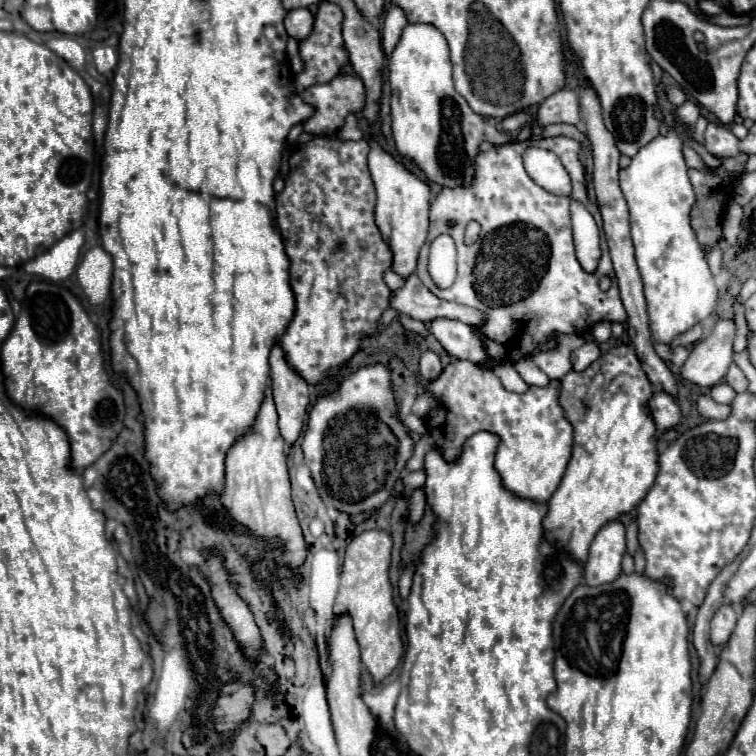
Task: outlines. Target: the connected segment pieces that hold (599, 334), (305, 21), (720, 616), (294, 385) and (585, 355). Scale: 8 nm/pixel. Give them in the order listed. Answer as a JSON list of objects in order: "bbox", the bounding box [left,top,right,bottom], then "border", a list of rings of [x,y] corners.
[{"bbox":[593,321,612,343],"border":[[[608,321],[598,322],[593,327],[593,339],[597,343],[606,342],[611,337],[612,324]]]},{"bbox":[285,8,313,42],"border":[[[299,8],[299,10],[291,10],[285,18],[285,28],[287,28],[287,34],[291,38],[295,38],[297,42],[299,40],[305,40],[305,36],[309,36],[309,32],[313,30],[313,14],[311,10],[307,8]]]},{"bbox":[711,604,737,644],"border":[[[723,604],[715,616],[711,618],[711,642],[713,644],[727,644],[727,640],[733,634],[733,628],[737,624],[737,612],[731,604]]]},{"bbox":[269,342,309,444],"border":[[[279,342],[271,350],[269,366],[273,398],[279,412],[279,430],[287,444],[293,444],[299,438],[309,406],[309,384],[289,366]]]},{"bbox":[571,342,601,372],"border":[[[585,342],[583,346],[575,348],[571,352],[571,364],[575,372],[583,372],[589,364],[593,364],[593,360],[597,360],[601,356],[601,350],[595,342]]]}]

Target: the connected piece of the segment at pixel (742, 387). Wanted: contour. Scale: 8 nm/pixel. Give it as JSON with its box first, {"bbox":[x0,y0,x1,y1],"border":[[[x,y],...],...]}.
{"bbox":[725,364,747,392],"border":[[[735,364],[729,366],[729,372],[727,372],[727,376],[725,376],[725,382],[727,382],[735,392],[745,392],[745,390],[747,390],[747,378],[745,378],[745,374],[743,374]]]}

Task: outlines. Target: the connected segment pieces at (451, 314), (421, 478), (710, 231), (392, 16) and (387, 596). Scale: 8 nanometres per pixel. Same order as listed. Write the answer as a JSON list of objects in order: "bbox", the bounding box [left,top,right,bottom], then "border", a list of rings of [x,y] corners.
[{"bbox":[391,274,485,328],"border":[[[411,274],[405,286],[391,294],[391,308],[421,322],[431,322],[435,318],[451,318],[461,320],[471,328],[481,328],[485,324],[485,314],[481,310],[439,300],[421,284],[417,274]]]},{"bbox":[403,470,425,496],"border":[[[419,470],[419,472],[411,472],[403,478],[403,486],[405,486],[405,496],[411,496],[411,492],[415,488],[423,488],[425,484],[425,472]]]},{"bbox":[689,152,747,254],"border":[[[741,152],[733,158],[719,158],[721,166],[719,168],[701,168],[701,170],[689,170],[689,178],[695,190],[695,204],[691,208],[691,224],[693,230],[697,234],[697,240],[701,244],[701,250],[707,254],[711,248],[719,246],[719,240],[723,240],[723,216],[725,216],[725,208],[727,202],[731,198],[733,192],[733,182],[737,176],[745,174],[745,162],[747,162],[747,154]]]},{"bbox":[381,6,407,56],"border":[[[389,6],[385,12],[385,20],[383,20],[383,32],[381,32],[381,40],[383,40],[383,50],[389,56],[395,48],[395,44],[401,38],[401,32],[407,24],[407,16],[403,12],[401,6]]]},{"bbox":[333,530,403,682],"border":[[[367,530],[359,536],[355,536],[349,542],[347,552],[345,552],[339,594],[337,594],[337,600],[333,606],[335,614],[349,612],[353,616],[357,642],[361,646],[361,660],[363,660],[365,668],[371,672],[375,682],[379,682],[387,674],[391,674],[403,656],[399,610],[393,602],[393,588],[389,582],[391,548],[393,548],[391,532]]]}]

